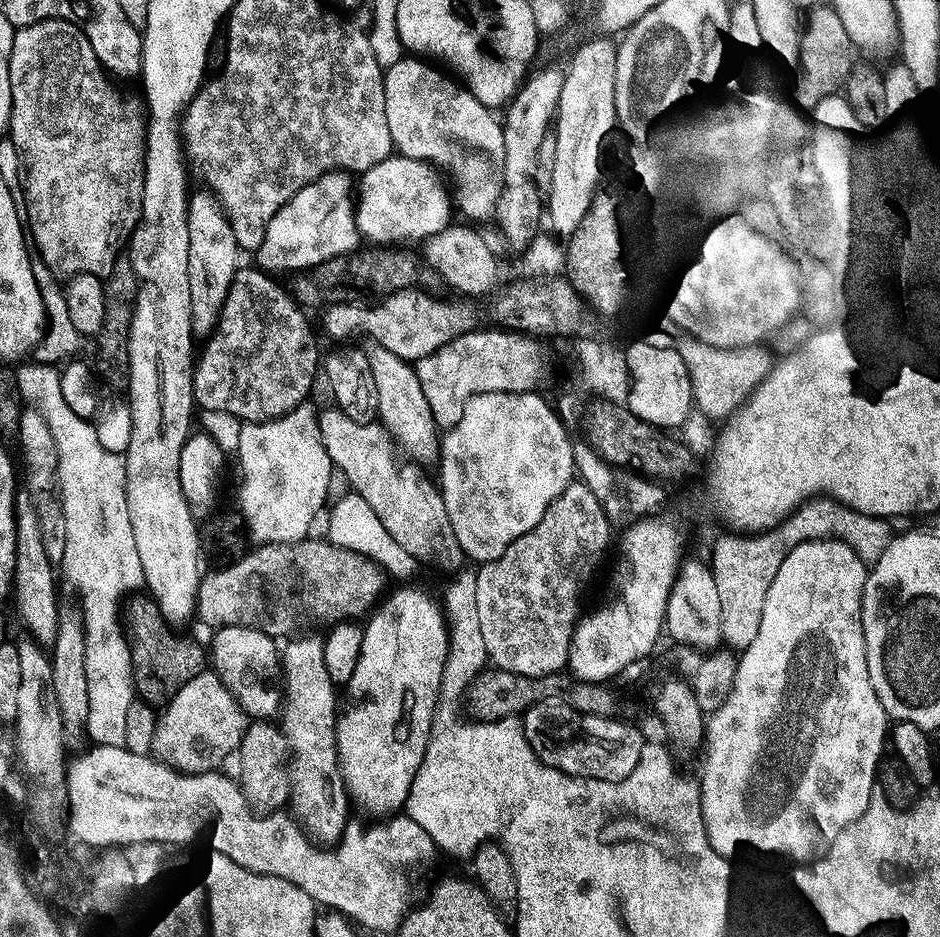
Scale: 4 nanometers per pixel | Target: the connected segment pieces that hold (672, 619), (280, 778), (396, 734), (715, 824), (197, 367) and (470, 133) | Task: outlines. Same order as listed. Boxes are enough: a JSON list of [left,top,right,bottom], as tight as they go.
[[664,559,722,650],[238,719,292,813],[336,586,448,814],[698,540,890,864],[192,266,322,422],[384,58,504,222]]

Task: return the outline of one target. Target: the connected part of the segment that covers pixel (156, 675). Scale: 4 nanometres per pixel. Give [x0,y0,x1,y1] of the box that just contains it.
[122,594,206,705]

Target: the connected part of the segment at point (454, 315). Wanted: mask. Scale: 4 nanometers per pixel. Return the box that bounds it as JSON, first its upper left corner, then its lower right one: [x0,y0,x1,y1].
[323,288,477,362]

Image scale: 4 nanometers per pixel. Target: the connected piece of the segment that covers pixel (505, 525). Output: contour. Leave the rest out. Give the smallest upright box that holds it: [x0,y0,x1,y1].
[438,392,576,565]

